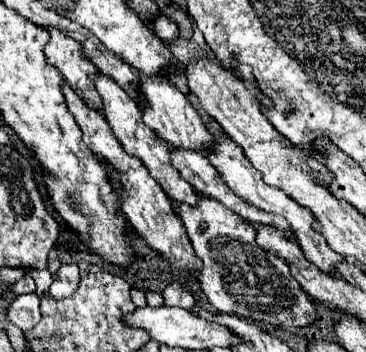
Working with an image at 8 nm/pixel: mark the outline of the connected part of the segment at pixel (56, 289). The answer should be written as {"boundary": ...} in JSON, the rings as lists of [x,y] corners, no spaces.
{"boundary":[[[61,265],[57,273],[53,273],[53,285],[49,293],[55,299],[71,297],[73,291],[79,287],[79,267],[77,265]]]}

